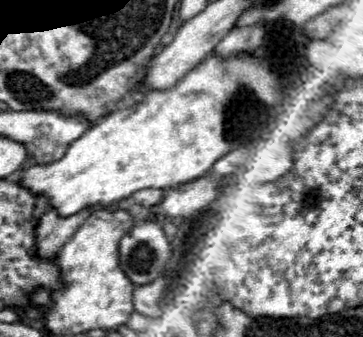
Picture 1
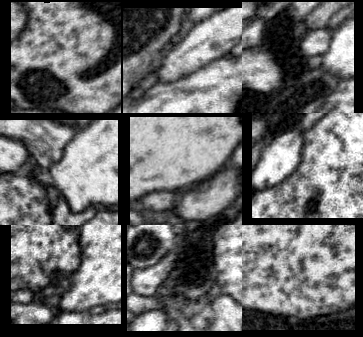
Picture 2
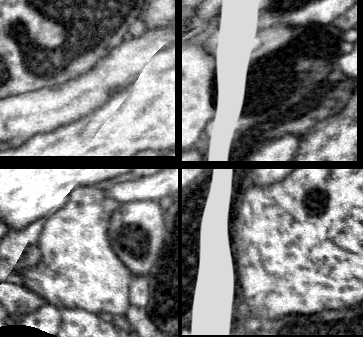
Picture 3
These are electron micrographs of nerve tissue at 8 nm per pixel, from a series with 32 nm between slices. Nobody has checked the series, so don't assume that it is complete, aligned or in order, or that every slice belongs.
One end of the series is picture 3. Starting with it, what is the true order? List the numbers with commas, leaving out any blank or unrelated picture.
3, 1, 2

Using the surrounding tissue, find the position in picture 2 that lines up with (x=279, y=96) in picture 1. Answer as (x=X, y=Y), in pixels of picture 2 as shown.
(x=274, y=83)

